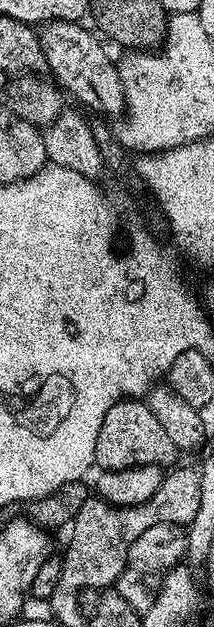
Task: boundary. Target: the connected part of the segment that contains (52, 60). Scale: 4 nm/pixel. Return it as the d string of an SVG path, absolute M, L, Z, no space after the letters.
M54 21L53 23L43 24L39 28L40 44L42 45L42 53L46 57L46 68L50 72L51 78L69 96L72 95L80 103L85 103L89 107L89 112L97 111L100 115L116 115L119 116L124 111L124 94L122 93L122 81L120 80L119 66L108 56L108 51L84 28L83 22L77 21Z

